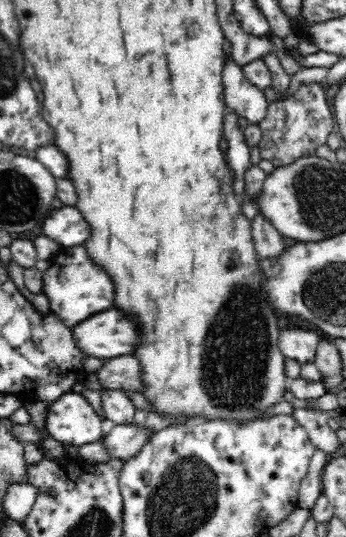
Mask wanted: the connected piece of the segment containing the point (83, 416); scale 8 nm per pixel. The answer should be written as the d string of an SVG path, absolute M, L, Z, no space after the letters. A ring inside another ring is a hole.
M72 391L47 404L45 431L63 444L85 445L103 439L101 416L81 393Z

